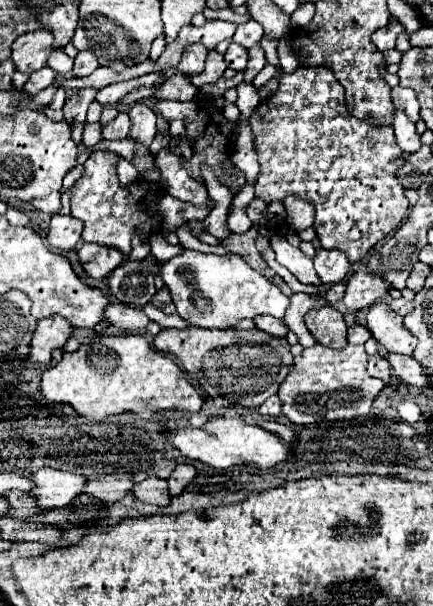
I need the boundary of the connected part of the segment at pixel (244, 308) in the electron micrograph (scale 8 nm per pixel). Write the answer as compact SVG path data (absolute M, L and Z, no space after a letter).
M183 250L183 254L167 262L153 264L153 272L163 278L165 288L177 306L177 314L197 328L231 330L237 322L261 314L271 314L273 318L283 320L285 310L289 308L289 298L273 282L255 272L239 254L217 256Z

